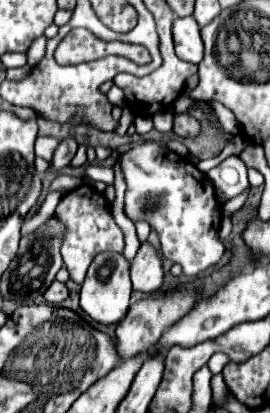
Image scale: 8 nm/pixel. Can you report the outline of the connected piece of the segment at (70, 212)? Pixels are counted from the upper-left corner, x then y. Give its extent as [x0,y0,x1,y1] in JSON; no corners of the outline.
[54,184,124,284]

